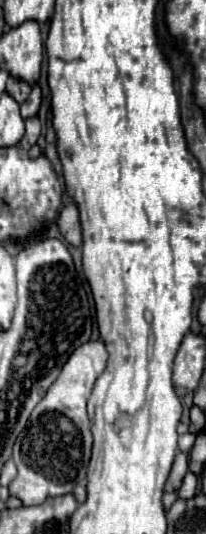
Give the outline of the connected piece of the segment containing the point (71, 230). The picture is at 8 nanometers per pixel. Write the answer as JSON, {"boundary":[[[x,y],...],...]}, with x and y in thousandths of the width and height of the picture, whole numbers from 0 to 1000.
{"boundary":[[[335,380],[296,391],[296,399],[267,410],[296,440],[345,455],[345,459],[393,459],[393,418],[383,418],[383,391],[364,380]]]}

